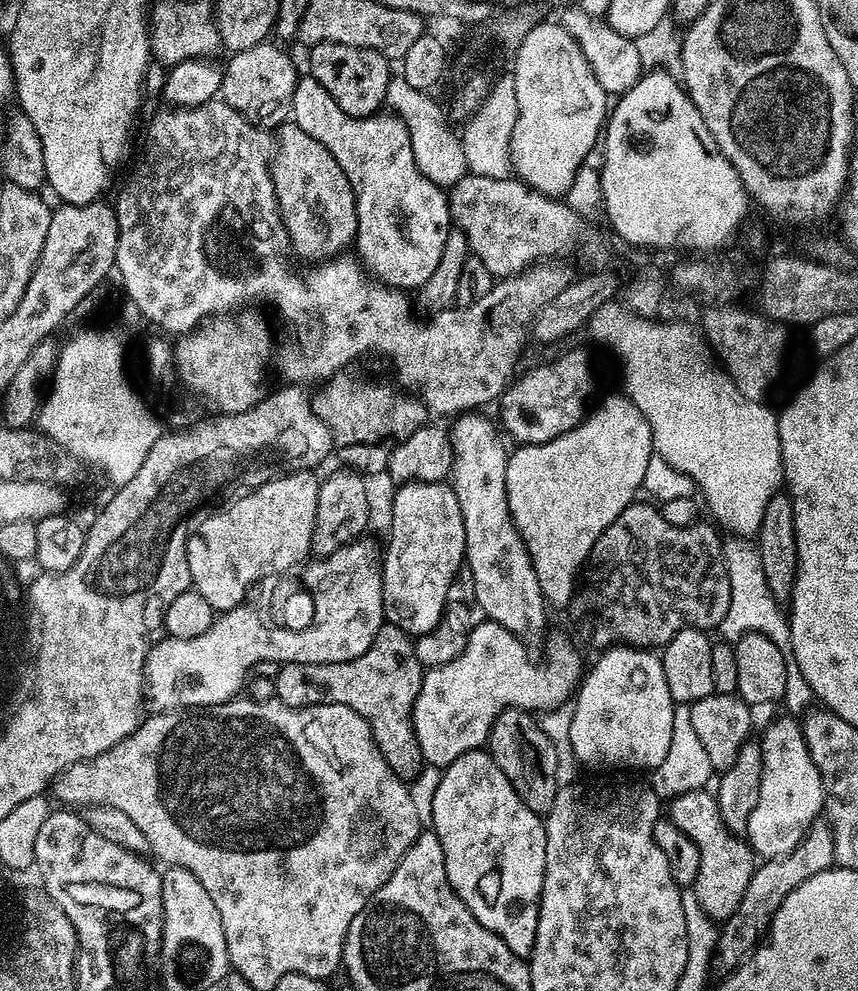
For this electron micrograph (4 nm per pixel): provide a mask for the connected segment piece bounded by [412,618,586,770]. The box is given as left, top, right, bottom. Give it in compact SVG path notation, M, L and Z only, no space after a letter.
M487 618L481 621L481 624L480 621L473 623L470 638L462 654L454 658L454 662L441 668L429 668L423 673L421 689L413 704L413 730L424 755L424 764L437 764L437 769L440 770L462 758L462 754L483 749L488 743L492 723L505 708L520 708L524 712L543 714L559 704L569 703L586 668L586 664L580 661L579 650L564 636L549 635L543 645L544 661L535 664L528 657L529 649L524 641L519 640L510 630L506 630L506 626L495 624Z

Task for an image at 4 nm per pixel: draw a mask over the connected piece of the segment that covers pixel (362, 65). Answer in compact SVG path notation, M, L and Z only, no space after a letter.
M338 42L313 44L309 52L312 53L308 56L307 71L315 80L322 82L322 86L326 86L326 94L330 94L330 98L334 98L334 102L338 102L338 106L342 106L342 110L346 110L346 114L351 116L374 116L381 111L390 79L390 71L388 72L390 61L388 57L369 48L346 46Z

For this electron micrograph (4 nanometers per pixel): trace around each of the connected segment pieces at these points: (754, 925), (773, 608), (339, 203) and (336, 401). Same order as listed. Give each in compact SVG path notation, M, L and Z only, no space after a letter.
M817 822L810 826L810 830L785 856L770 856L763 862L757 863L754 874L750 878L750 886L746 886L746 894L736 907L736 913L723 921L719 929L714 953L715 967L721 968L721 973L727 974L733 968L739 968L750 953L760 943L762 937L767 933L772 916L782 906L782 902L793 890L806 878L814 878L814 874L822 874L822 870L833 867L836 864L834 854L834 834L832 825L827 822Z
M748 538L725 539L722 547L730 578L732 611L720 623L719 635L728 638L732 627L736 627L744 632L757 632L770 638L770 642L774 642L774 646L778 646L778 650L782 650L782 662L786 662L786 682L788 683L786 705L788 704L789 708L787 711L792 714L803 713L813 703L814 697L810 690L810 682L806 682L806 678L802 678L802 670L798 670L798 662L794 659L794 646L790 642L790 630L785 609L780 609L783 608L781 601L776 600L774 594L770 594L770 586L766 586L766 574L762 568L759 547Z
M285 122L275 129L272 181L291 251L296 251L304 260L312 260L308 262L323 262L353 247L358 210L350 178L346 178L334 154L330 154L318 138L306 134L302 126Z
M337 374L331 380L321 383L315 389L317 392L311 393L312 408L323 418L332 431L335 455L337 457L340 455L348 463L345 465L349 469L361 474L369 474L368 472L387 473L388 459L393 450L402 442L406 442L406 438L410 438L410 434L414 434L429 423L429 408L421 402L419 396L401 390L395 383L368 384L364 388L363 382L358 377L348 375Z

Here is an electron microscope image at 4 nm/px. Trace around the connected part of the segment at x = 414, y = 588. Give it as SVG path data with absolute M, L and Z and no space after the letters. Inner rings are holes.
M412 480L395 490L397 492L392 496L392 537L388 540L388 549L385 547L382 552L384 618L387 623L415 638L434 630L442 618L444 605L450 600L448 591L456 580L456 571L465 563L466 530L462 526L462 510L451 483Z

